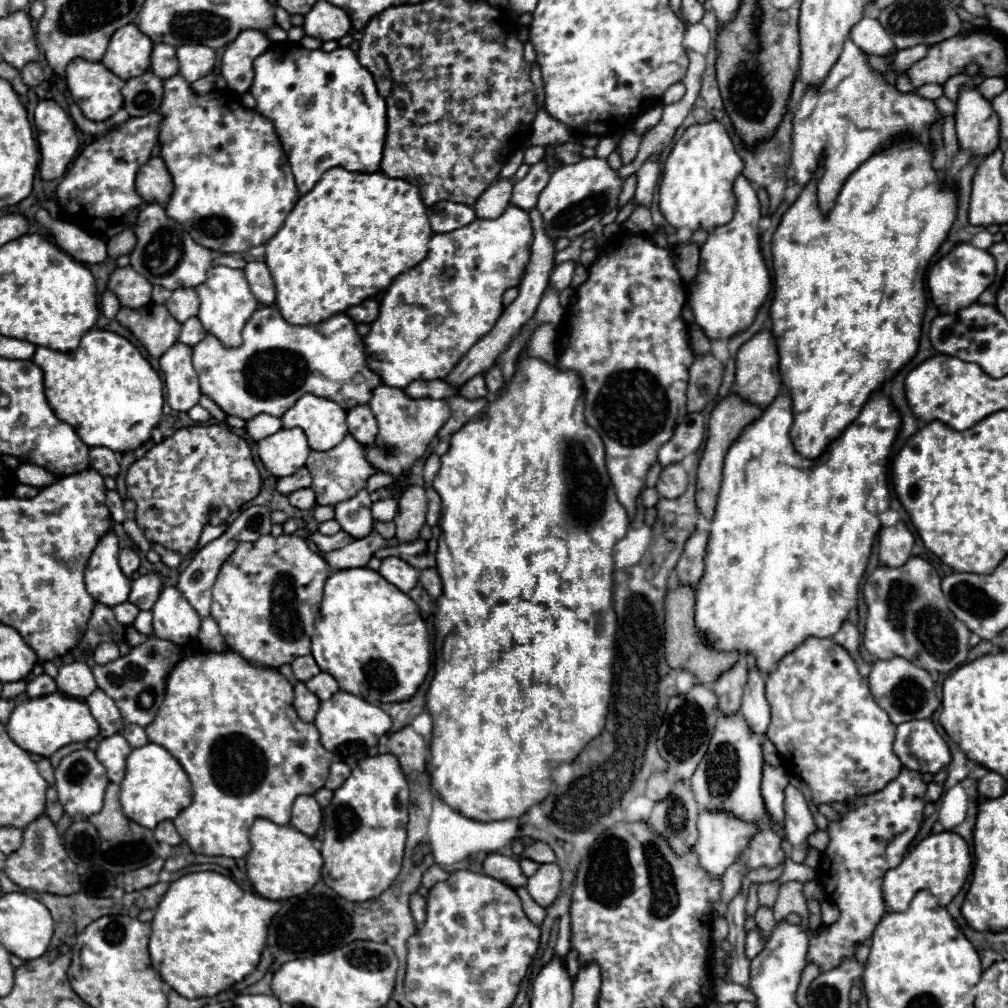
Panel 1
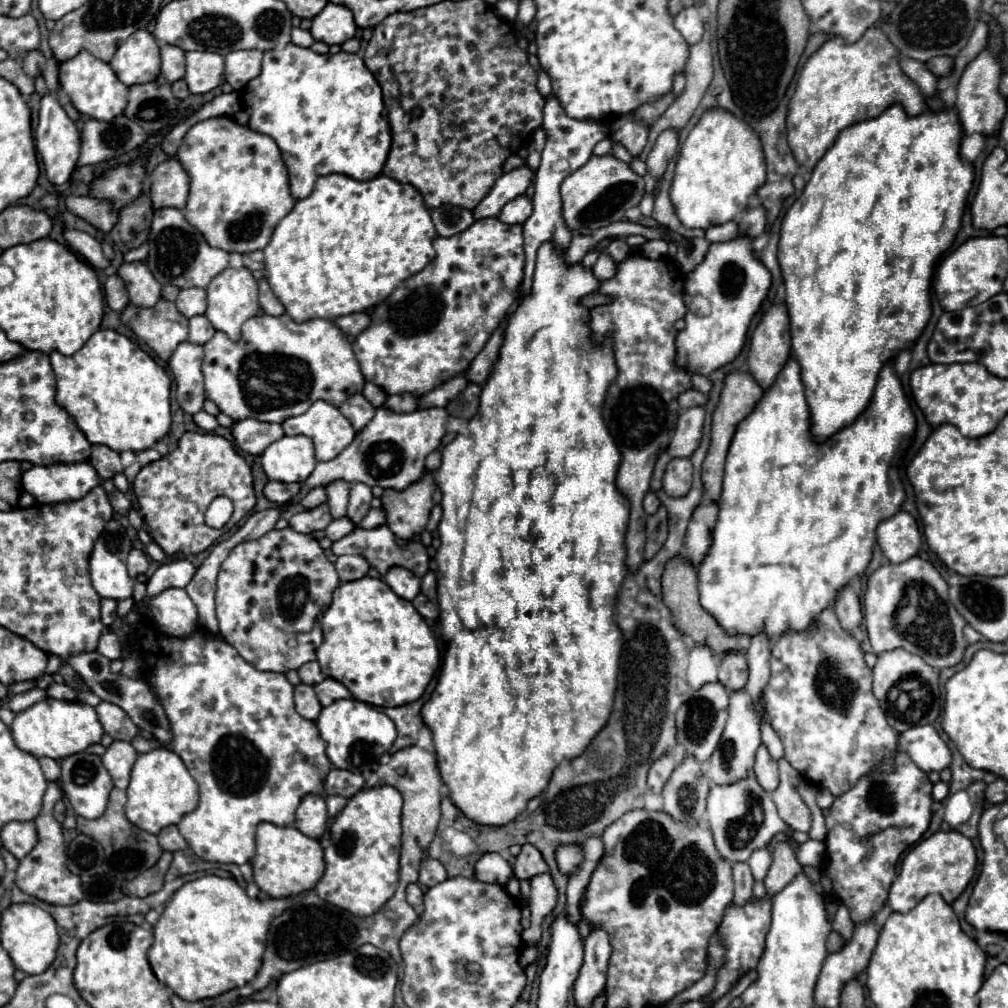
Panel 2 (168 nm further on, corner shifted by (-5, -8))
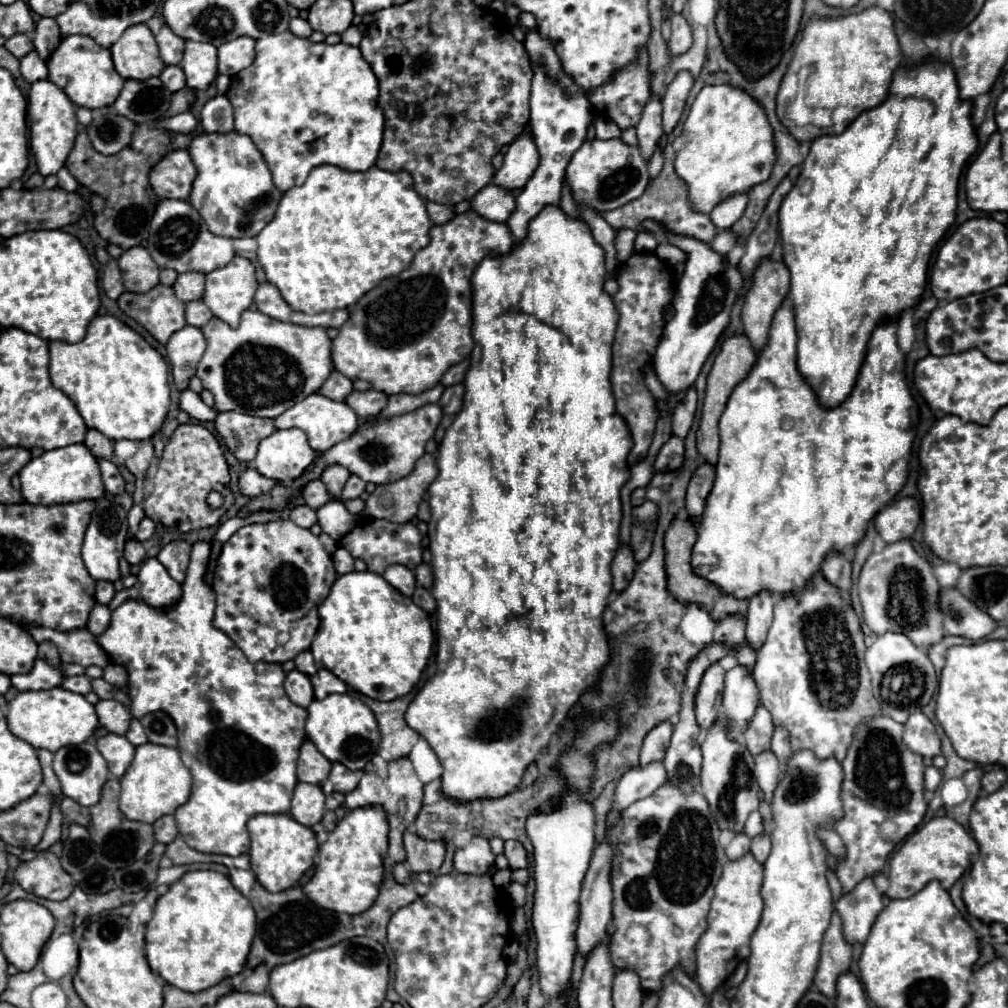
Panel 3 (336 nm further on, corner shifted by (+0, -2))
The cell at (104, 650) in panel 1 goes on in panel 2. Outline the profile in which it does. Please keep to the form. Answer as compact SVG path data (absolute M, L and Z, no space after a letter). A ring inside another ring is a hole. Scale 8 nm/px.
M106 628L102 632L102 636L100 636L100 642L98 642L98 650L96 652L102 654L102 656L106 656L108 660L122 658L122 640L120 640L120 636L116 632L112 632L112 630Z

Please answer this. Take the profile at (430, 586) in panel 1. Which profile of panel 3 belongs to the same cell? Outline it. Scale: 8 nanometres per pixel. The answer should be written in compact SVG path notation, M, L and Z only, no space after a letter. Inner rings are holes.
M419 564L415 568L415 578L417 582L423 586L423 588L431 588L433 586L433 572L431 572L431 566L429 564Z

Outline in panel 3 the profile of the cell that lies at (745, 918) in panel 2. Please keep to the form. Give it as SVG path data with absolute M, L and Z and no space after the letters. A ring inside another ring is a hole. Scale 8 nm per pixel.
M747 852L739 860L729 860L723 866L723 874L715 886L715 896L711 900L707 930L697 942L695 980L699 982L699 986L707 996L713 994L713 990L733 974L737 964L749 956L749 942L761 920L763 910L759 894L761 882L763 882L763 866L753 858L751 852Z

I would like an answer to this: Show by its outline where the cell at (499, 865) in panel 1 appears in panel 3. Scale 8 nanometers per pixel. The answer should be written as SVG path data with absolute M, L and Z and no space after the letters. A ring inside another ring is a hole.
M475 836L465 848L459 848L453 856L453 866L461 874L487 874L493 862L495 854L489 848L489 840L479 836Z

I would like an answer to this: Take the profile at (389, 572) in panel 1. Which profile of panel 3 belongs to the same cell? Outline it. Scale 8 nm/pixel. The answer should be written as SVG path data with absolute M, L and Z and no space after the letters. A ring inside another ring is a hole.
M389 566L385 572L383 572L383 578L393 586L397 588L401 594L405 596L411 596L413 590L415 590L415 574L413 570L409 570L407 566Z

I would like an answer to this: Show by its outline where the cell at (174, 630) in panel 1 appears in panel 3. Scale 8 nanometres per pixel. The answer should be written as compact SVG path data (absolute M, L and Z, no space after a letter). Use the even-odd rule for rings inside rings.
M157 558L145 560L137 578L139 580L135 586L115 592L113 600L109 602L111 610L125 602L125 598L137 598L153 608L165 608L171 606L181 596L181 584L169 576L165 566Z

